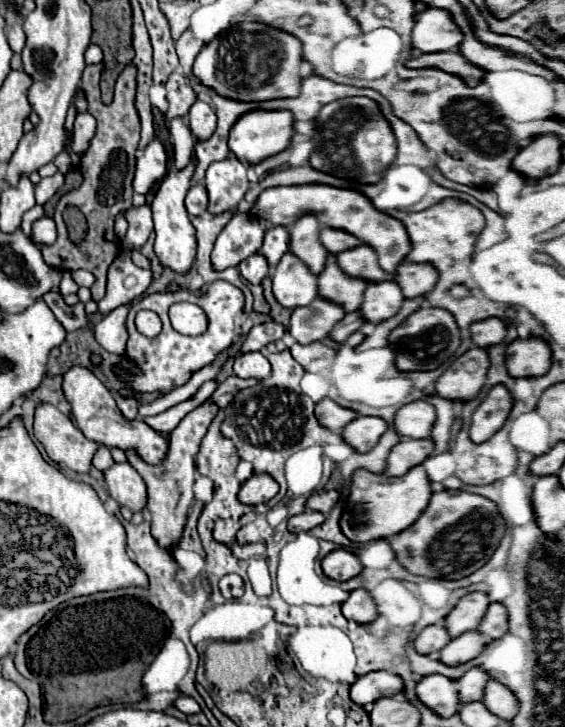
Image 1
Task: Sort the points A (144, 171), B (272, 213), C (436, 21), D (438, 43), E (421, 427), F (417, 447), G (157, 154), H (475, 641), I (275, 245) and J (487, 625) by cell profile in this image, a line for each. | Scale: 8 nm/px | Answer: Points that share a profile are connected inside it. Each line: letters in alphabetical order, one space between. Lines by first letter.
A G
B
C D
E
F
H
I
J

